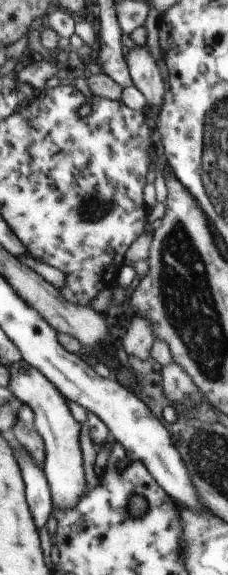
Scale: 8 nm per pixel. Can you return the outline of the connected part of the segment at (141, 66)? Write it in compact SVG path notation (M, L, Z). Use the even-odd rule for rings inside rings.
M145 45L133 46L124 60L132 86L145 98L148 108L157 108L159 112L165 86L149 50Z

